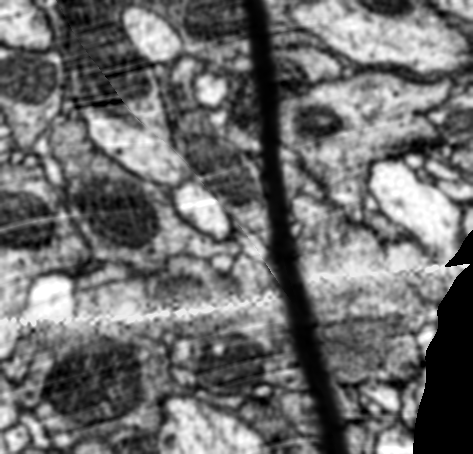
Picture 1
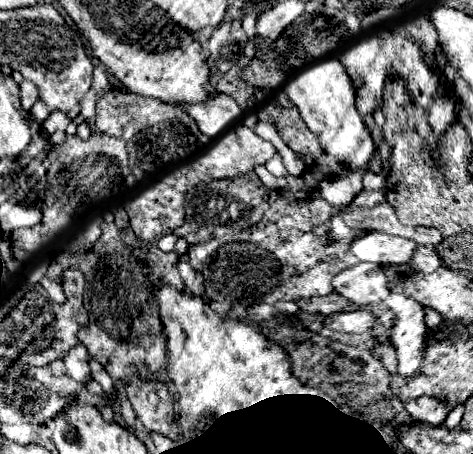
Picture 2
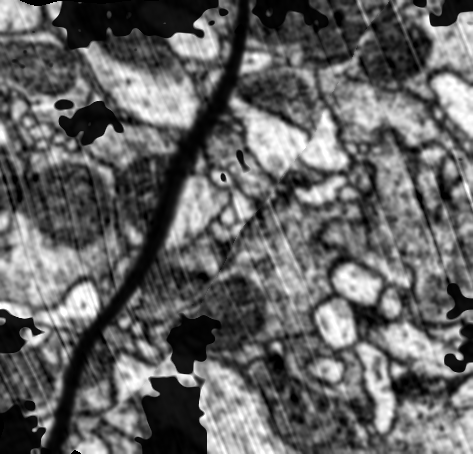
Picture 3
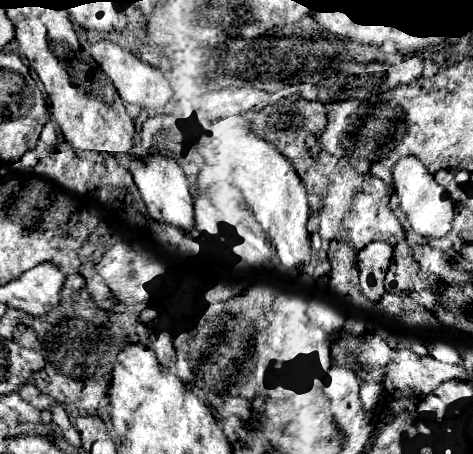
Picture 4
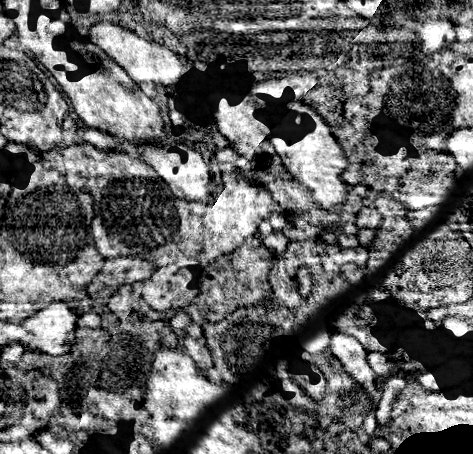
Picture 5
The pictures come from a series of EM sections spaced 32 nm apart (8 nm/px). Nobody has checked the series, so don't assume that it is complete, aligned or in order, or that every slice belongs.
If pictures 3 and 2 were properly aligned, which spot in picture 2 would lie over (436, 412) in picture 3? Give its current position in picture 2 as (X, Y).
(466, 357)

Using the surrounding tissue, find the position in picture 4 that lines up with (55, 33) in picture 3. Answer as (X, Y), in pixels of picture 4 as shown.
(22, 58)

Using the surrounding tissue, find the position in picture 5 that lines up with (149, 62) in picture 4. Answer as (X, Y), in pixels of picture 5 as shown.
(152, 36)

